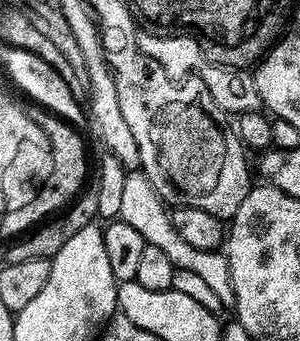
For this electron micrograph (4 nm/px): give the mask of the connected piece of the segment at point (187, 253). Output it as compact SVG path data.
M138 170L126 173L118 219L133 226L133 230L137 230L137 234L141 234L141 238L145 238L147 244L157 246L157 250L164 252L169 262L175 264L176 269L197 274L217 294L224 309L234 309L235 291L226 255L222 251L197 250L197 246L185 242L185 238L173 226L167 201L161 198L161 194L157 194L157 186L149 182L146 172Z

